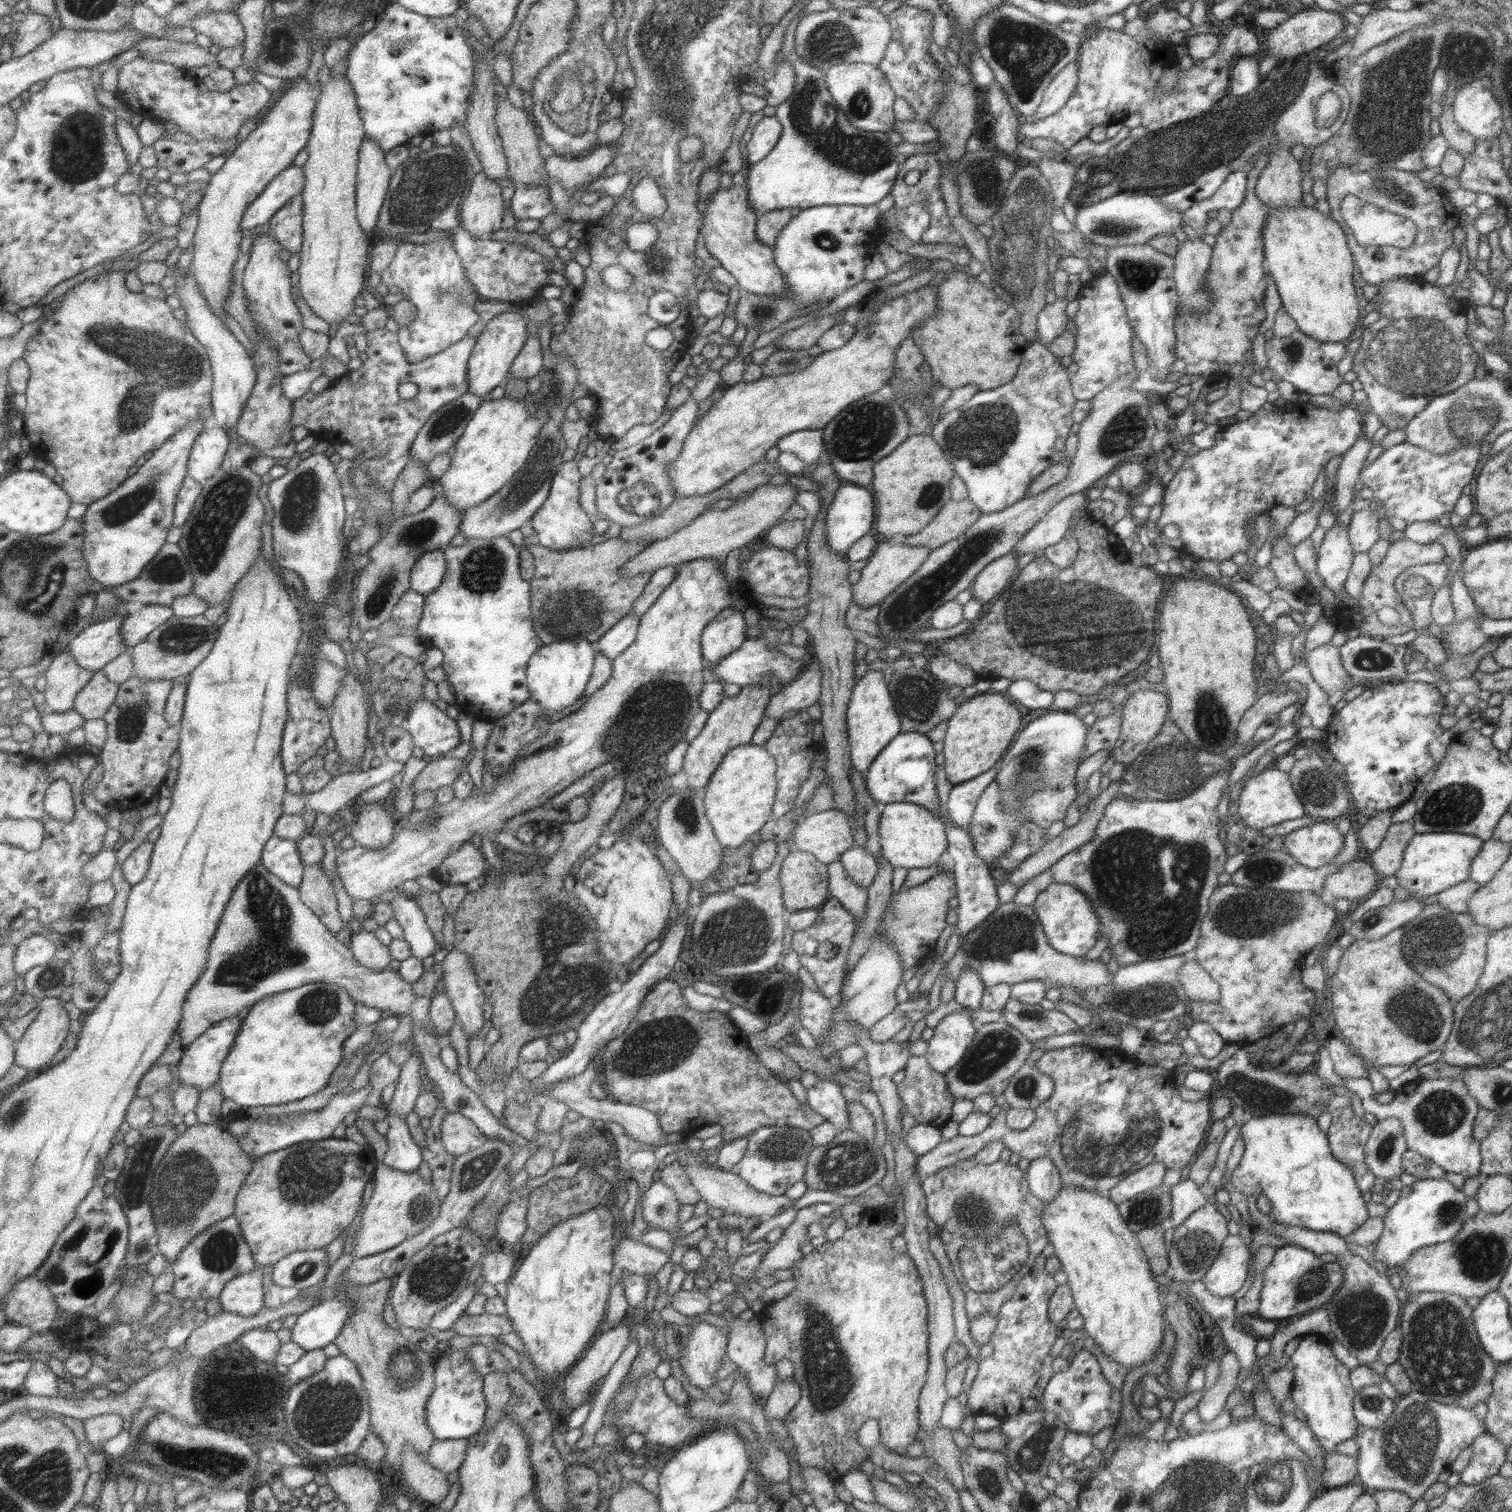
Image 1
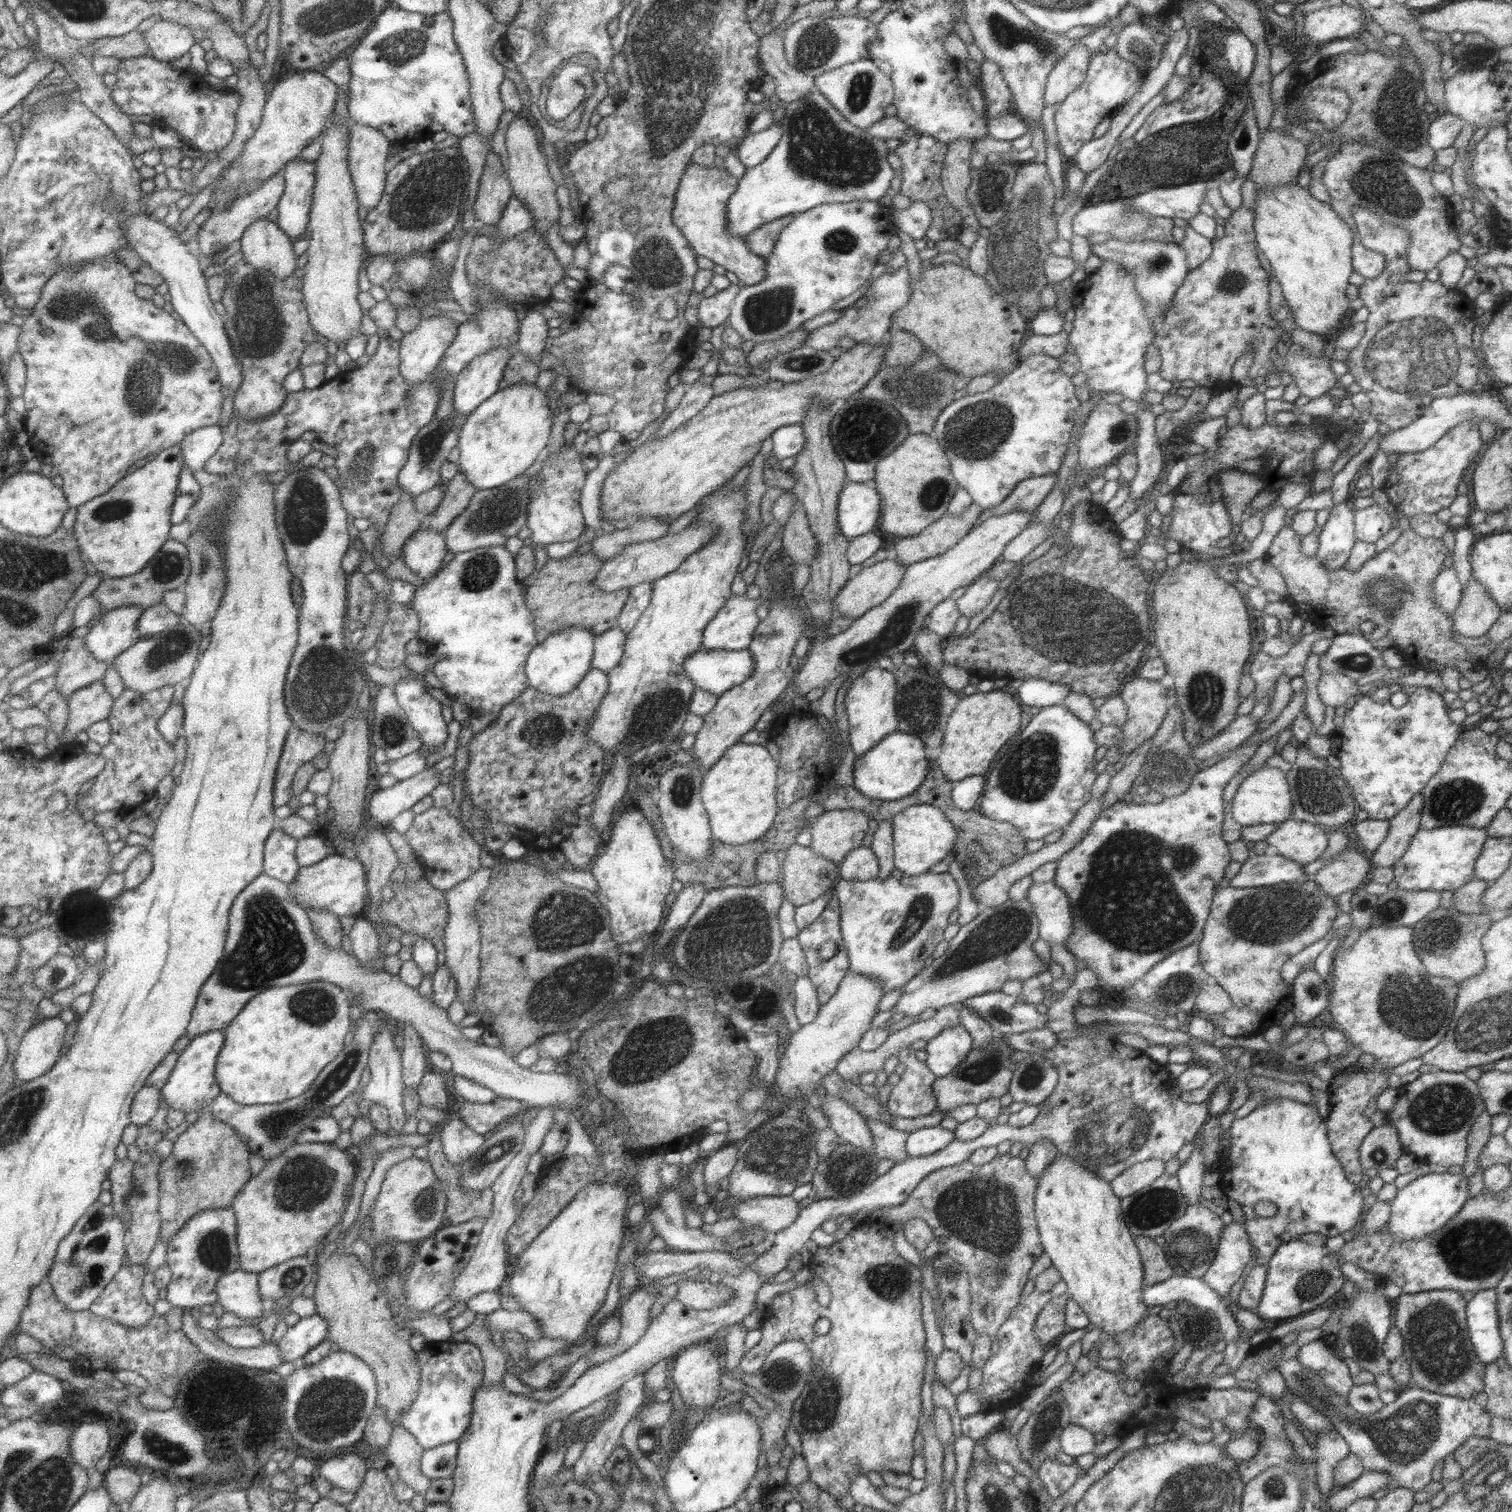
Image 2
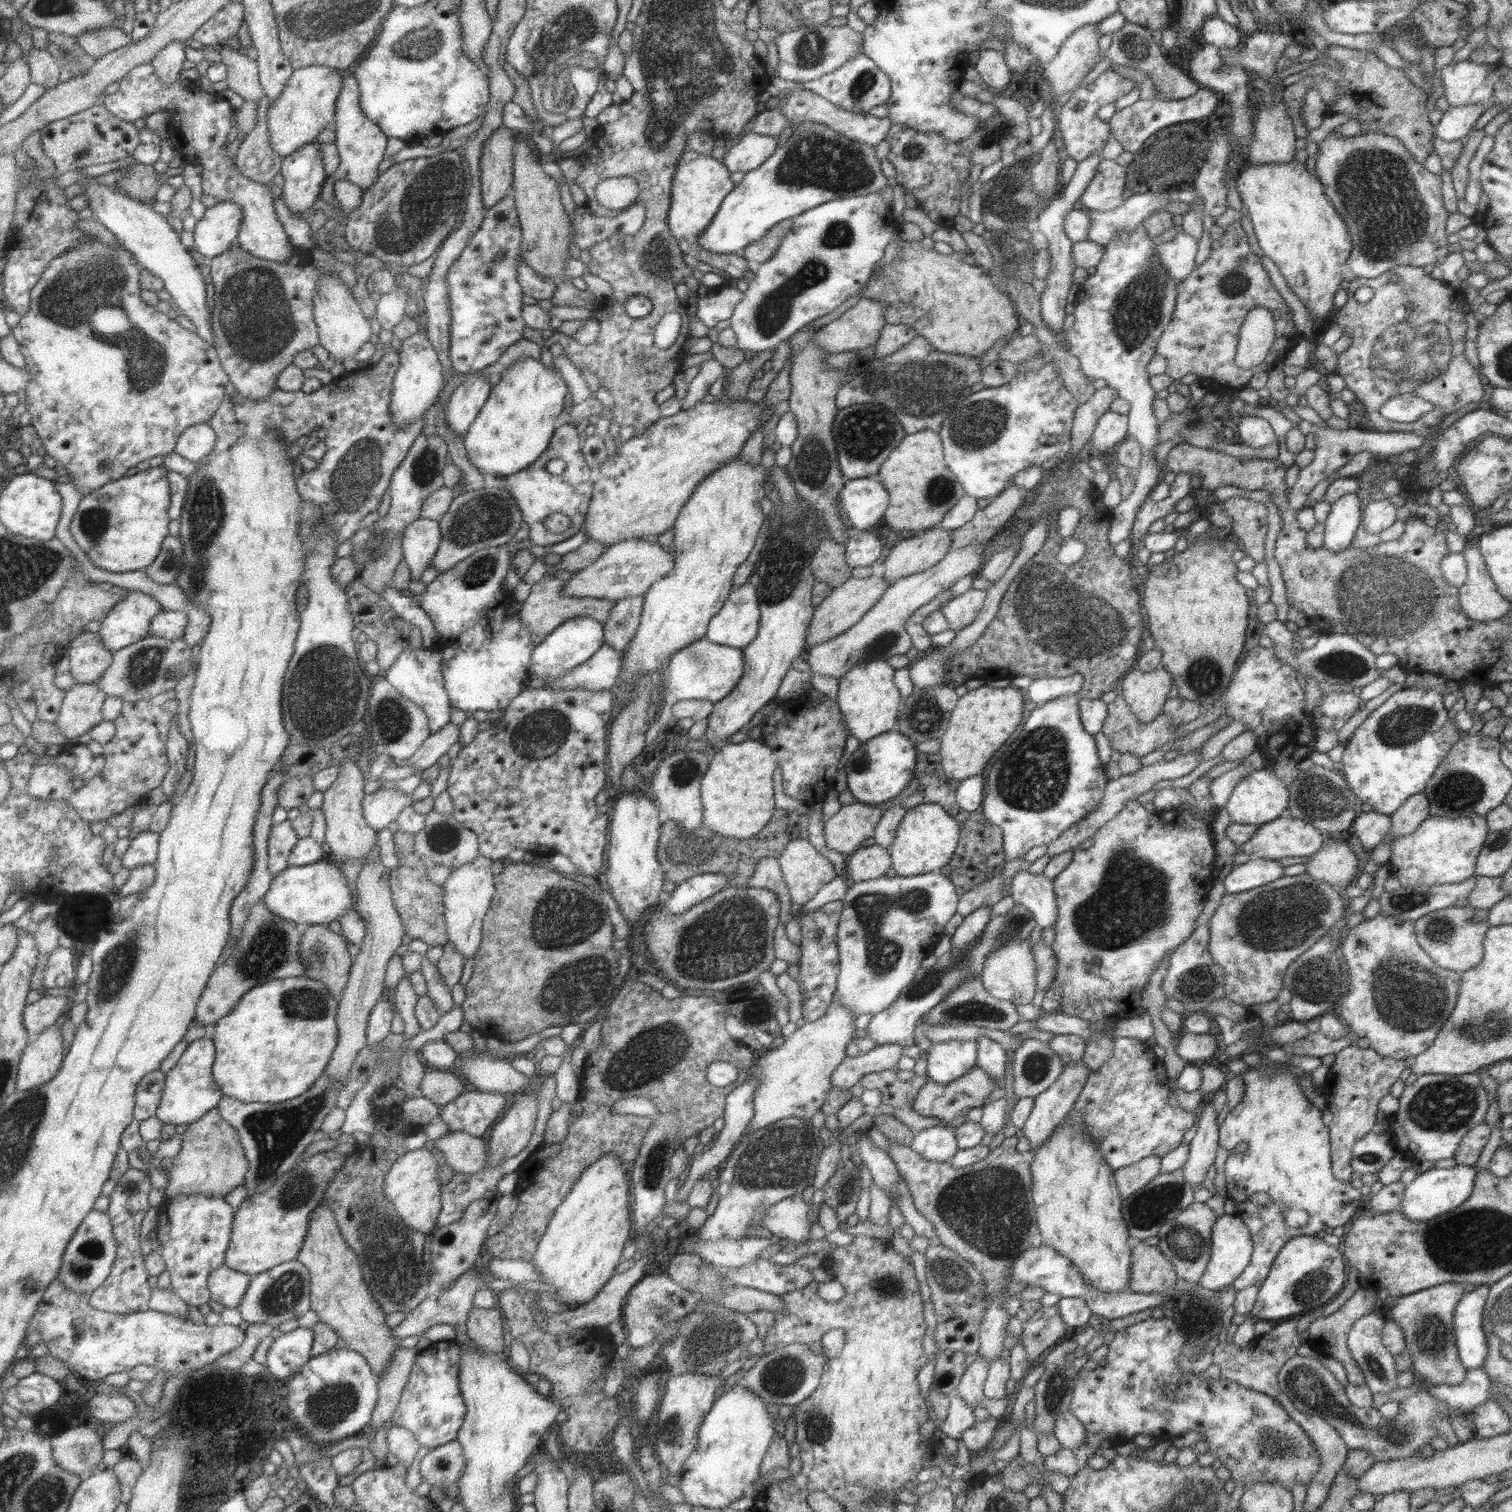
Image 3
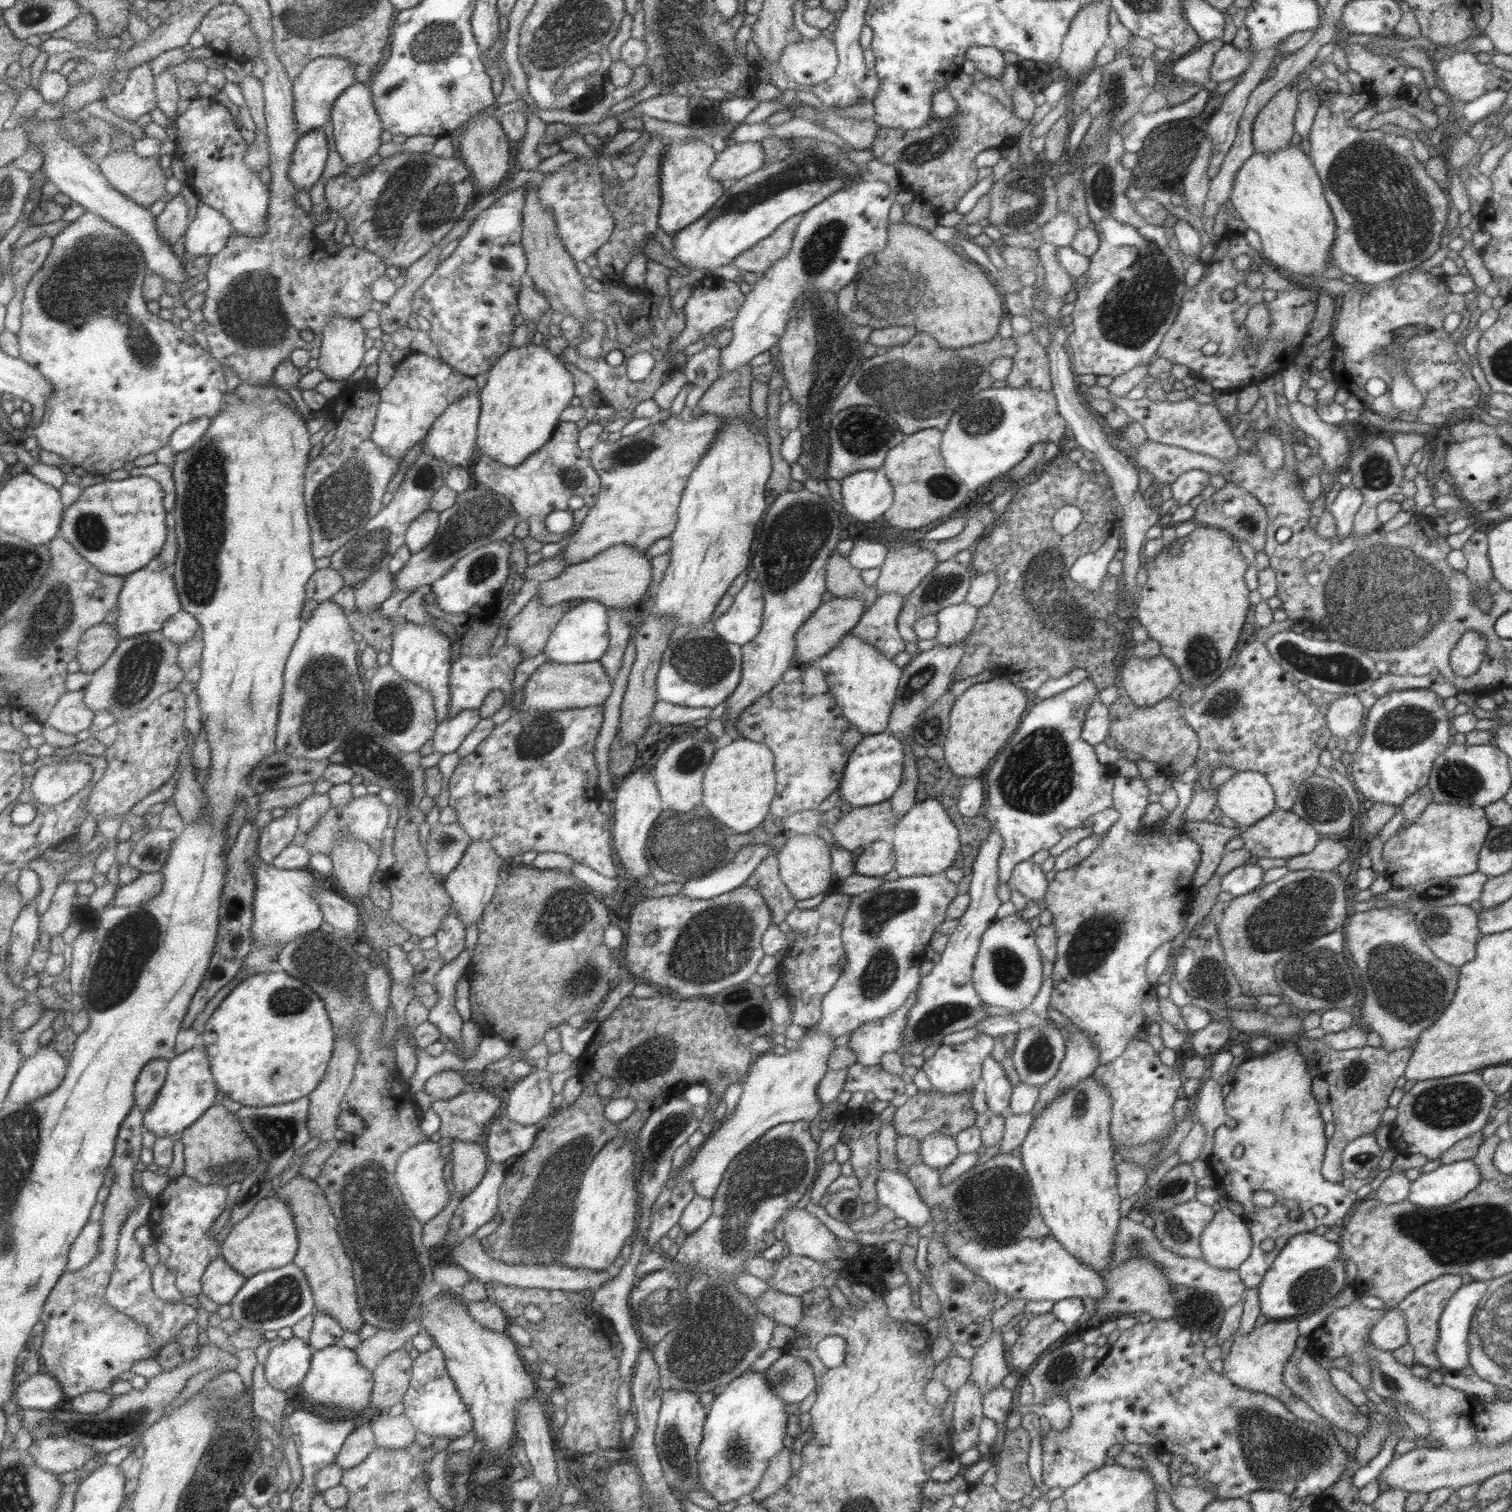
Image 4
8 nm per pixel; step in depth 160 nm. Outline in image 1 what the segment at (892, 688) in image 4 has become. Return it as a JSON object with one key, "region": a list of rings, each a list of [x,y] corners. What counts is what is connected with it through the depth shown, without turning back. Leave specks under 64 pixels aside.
{"region":[[[868,670],[853,685],[850,701],[847,703],[846,727],[850,746],[850,761],[861,774],[865,774],[869,763],[879,751],[902,730],[895,712],[884,673]]]}

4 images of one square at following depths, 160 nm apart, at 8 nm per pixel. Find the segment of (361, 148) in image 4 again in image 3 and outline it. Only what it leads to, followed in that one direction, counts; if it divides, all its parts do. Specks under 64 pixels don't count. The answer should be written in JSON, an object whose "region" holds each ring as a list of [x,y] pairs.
{"region":[[[351,73],[343,76],[343,91],[338,99],[336,125],[336,140],[340,157],[342,158],[339,171],[333,175],[335,180],[347,180],[357,185],[364,193],[379,180],[379,166],[387,157],[387,140],[389,136],[371,118],[365,116],[361,108],[360,82]]]}

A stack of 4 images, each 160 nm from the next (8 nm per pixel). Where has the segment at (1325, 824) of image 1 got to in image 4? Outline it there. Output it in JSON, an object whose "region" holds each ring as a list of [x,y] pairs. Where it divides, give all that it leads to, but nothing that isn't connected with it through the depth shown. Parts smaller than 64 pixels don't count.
{"region":[[[1285,809],[1272,810],[1251,826],[1241,828],[1238,836],[1242,839],[1243,846],[1249,851],[1250,856],[1285,859],[1311,852],[1315,843],[1322,837],[1308,822]]]}

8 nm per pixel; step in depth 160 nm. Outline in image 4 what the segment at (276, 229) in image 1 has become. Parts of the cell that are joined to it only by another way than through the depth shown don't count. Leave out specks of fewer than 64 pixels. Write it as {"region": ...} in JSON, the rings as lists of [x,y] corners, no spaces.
{"region":[[[324,127],[301,136],[293,155],[291,182],[301,190],[311,192],[321,180],[330,157],[329,138]]]}

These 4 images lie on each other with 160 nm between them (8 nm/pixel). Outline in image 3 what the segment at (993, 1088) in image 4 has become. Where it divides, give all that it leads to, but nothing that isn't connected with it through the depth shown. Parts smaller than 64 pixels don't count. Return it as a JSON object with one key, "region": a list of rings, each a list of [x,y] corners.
{"region":[[[977,1037],[976,1064],[981,1071],[989,1075],[995,1087],[1003,1087],[1005,1068],[1005,1050],[1002,1046],[988,1037]]]}

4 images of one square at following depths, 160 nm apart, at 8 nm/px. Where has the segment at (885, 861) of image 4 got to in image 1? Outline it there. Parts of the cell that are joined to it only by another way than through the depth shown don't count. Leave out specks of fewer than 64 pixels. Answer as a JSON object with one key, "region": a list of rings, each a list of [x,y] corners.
{"region":[[[848,848],[841,853],[839,861],[847,876],[865,888],[871,884],[878,869],[875,858],[865,848]]]}

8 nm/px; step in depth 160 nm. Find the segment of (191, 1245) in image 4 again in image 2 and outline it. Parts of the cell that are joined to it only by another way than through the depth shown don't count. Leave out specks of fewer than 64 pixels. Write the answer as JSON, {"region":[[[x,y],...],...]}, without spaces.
{"region":[[[232,1206],[224,1209],[207,1209],[192,1216],[190,1221],[175,1234],[172,1241],[168,1242],[167,1262],[173,1271],[172,1282],[167,1288],[167,1298],[175,1307],[186,1309],[203,1308],[207,1304],[211,1305],[218,1302],[218,1282],[223,1278],[224,1274],[235,1272],[241,1266],[236,1210]]]}

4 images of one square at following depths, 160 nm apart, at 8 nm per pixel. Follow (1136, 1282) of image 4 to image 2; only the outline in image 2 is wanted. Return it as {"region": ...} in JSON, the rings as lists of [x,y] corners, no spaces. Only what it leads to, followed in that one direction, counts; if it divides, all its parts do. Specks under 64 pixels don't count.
{"region":[[[1148,1236],[1134,1237],[1134,1243],[1140,1254],[1144,1272],[1142,1280],[1144,1287],[1163,1282],[1173,1274],[1162,1246],[1157,1245],[1153,1238]]]}

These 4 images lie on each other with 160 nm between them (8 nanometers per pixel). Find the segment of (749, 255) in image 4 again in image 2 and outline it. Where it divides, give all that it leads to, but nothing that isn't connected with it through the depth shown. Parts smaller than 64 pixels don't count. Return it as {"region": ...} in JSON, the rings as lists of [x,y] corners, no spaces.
{"region":[[[793,214],[781,216],[758,226],[753,232],[747,234],[744,238],[744,243],[747,248],[757,256],[767,258],[773,250],[778,234],[794,219]]]}

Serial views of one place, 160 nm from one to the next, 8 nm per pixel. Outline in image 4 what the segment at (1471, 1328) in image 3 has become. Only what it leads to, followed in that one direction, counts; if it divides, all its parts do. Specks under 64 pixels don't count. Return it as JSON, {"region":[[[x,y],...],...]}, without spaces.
{"region":[[[1472,1281],[1463,1284],[1455,1294],[1449,1297],[1438,1318],[1437,1338],[1434,1344],[1434,1353],[1440,1365],[1448,1372],[1459,1373],[1468,1364],[1468,1344],[1466,1338],[1469,1332],[1469,1321],[1473,1318],[1473,1311],[1477,1308],[1477,1302],[1485,1294],[1488,1282]]]}

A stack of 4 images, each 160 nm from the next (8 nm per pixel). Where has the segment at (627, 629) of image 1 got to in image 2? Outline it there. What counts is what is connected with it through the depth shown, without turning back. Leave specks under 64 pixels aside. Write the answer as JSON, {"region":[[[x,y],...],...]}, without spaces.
{"region":[[[617,626],[594,635],[590,669],[597,669],[608,675],[623,655],[625,635]]]}

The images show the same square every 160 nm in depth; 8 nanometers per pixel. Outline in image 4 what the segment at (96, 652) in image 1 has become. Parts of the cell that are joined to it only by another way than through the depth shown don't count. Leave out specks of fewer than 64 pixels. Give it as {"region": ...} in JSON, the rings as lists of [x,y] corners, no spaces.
{"region":[[[159,557],[145,566],[145,569],[128,574],[125,578],[124,590],[117,602],[119,613],[115,622],[123,639],[136,634],[161,631],[166,622],[183,609],[175,578],[170,570],[163,566]]]}

